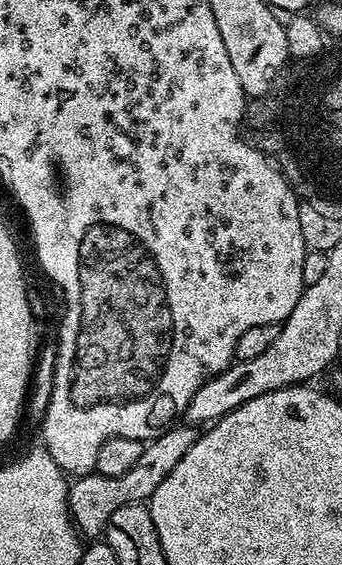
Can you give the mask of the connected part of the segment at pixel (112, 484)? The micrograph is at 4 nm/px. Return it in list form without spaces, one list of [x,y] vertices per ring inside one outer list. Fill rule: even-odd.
[[[173,425],[167,431],[160,433],[155,439],[145,446],[142,457],[129,471],[118,477],[106,477],[105,475],[81,475],[71,480],[68,489],[68,511],[72,515],[72,521],[76,524],[79,534],[87,537],[100,537],[104,534],[104,528],[108,525],[110,513],[127,503],[144,503],[151,500],[154,489],[166,481],[166,477],[190,453],[190,445],[198,437],[198,431],[192,425]]]

